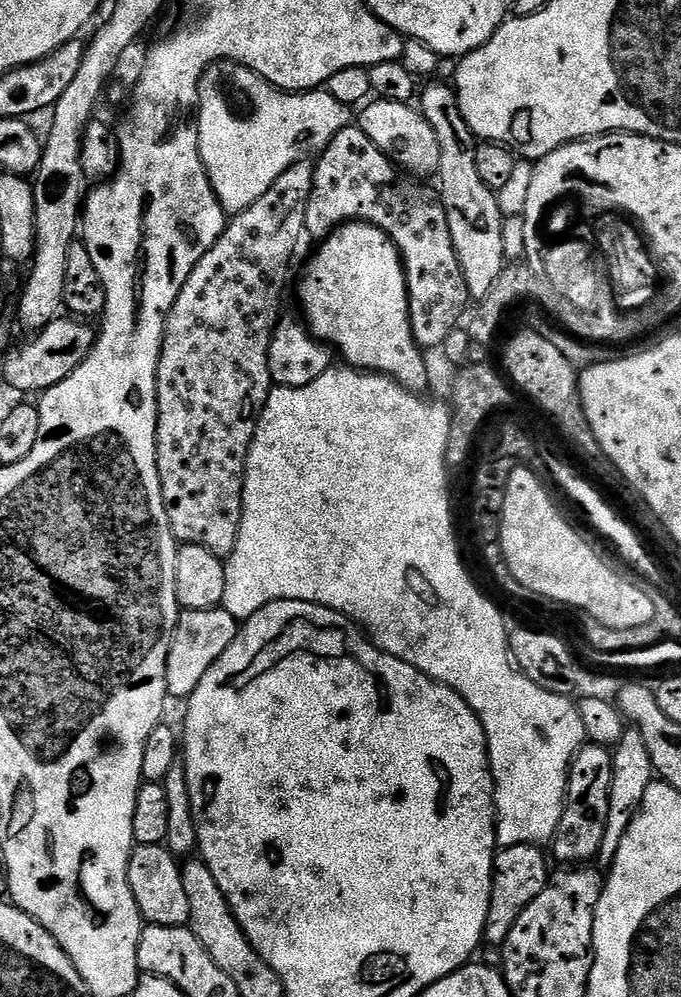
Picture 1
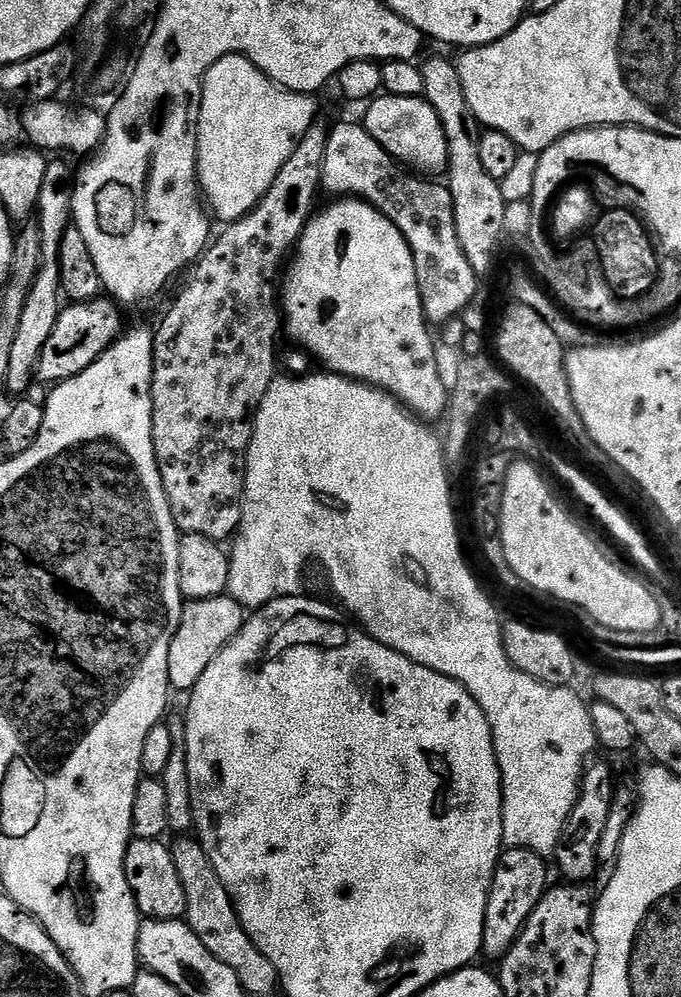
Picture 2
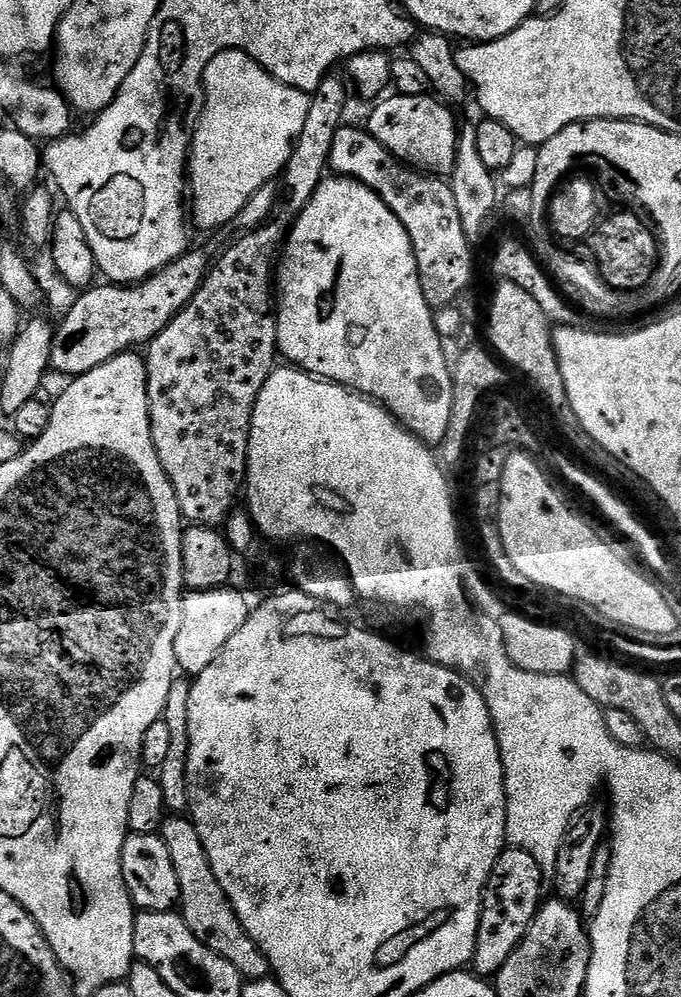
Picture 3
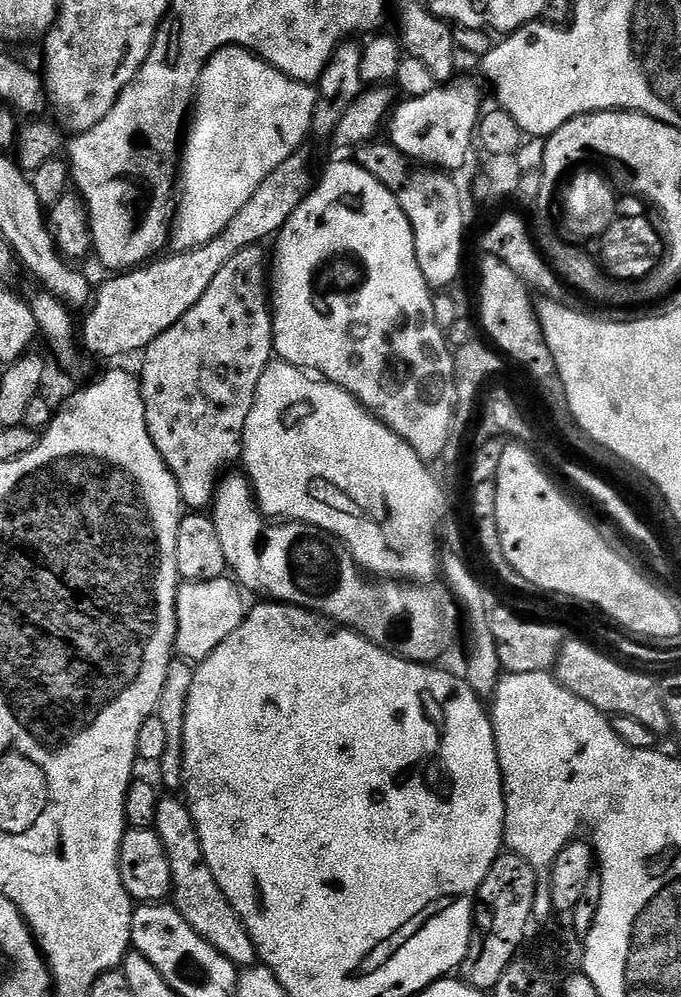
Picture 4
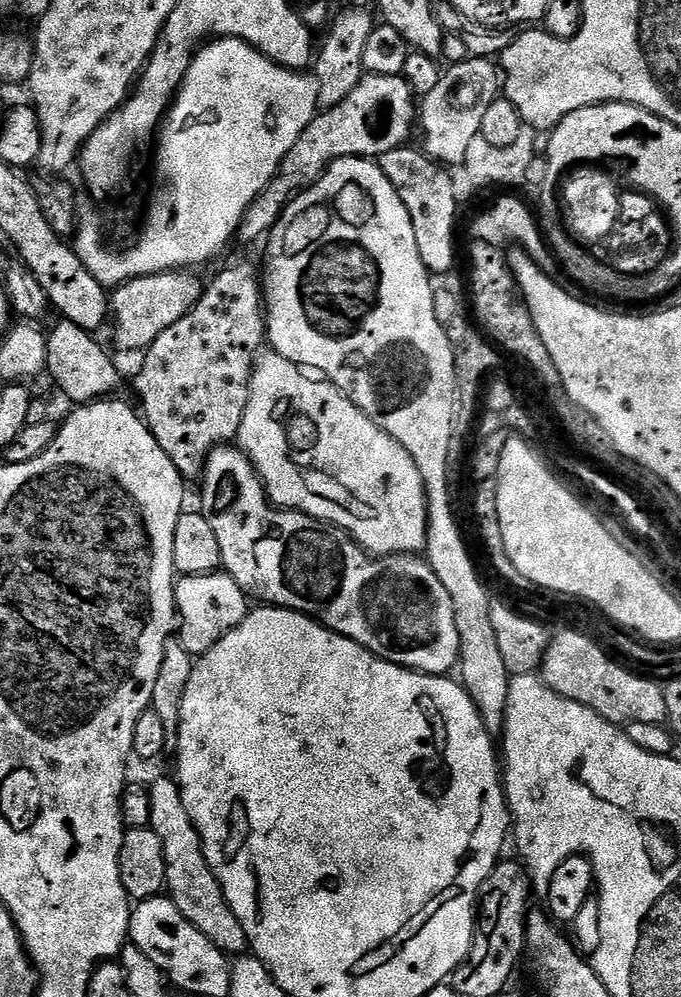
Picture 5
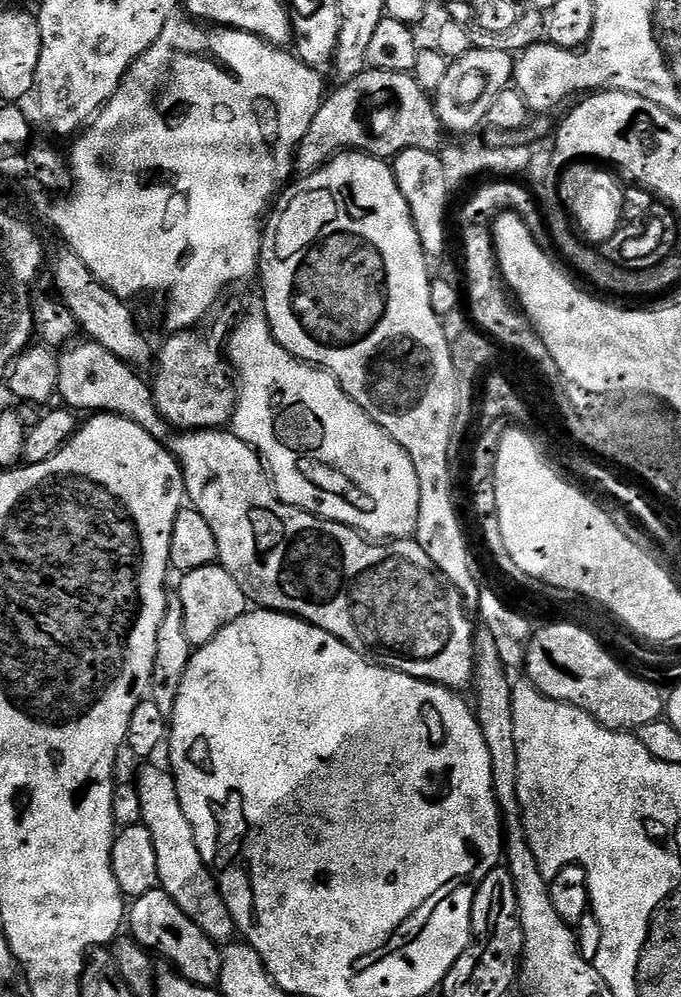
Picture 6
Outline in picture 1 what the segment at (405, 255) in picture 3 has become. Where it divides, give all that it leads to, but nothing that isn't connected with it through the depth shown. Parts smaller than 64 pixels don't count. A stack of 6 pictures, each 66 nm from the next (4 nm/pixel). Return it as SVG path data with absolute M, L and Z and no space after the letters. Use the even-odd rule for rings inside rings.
M363 220L345 222L333 228L319 244L320 249L313 254L312 261L300 280L300 304L304 307L305 316L303 319L313 337L331 346L339 355L341 352L345 365L391 376L403 388L424 390L420 388L428 384L428 368L424 365L425 353L412 333L408 283L404 277L404 262L396 244L382 229Z

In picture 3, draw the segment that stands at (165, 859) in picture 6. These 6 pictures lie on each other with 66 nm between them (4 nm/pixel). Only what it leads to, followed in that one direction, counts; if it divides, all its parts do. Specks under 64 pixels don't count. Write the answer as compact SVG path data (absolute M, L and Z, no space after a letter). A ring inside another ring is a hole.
M168 818L158 833L166 842L166 850L170 850L170 862L174 862L174 874L178 874L180 917L190 926L194 938L202 942L218 958L226 958L234 970L243 976L245 981L262 980L269 975L270 969L266 954L254 946L250 934L242 930L242 922L238 922L238 914L234 914L234 906L230 906L230 898L226 898L226 890L218 886L218 878L214 878L214 870L210 870L210 858L206 858L206 846L202 846L202 838L198 838L198 830L188 818Z

